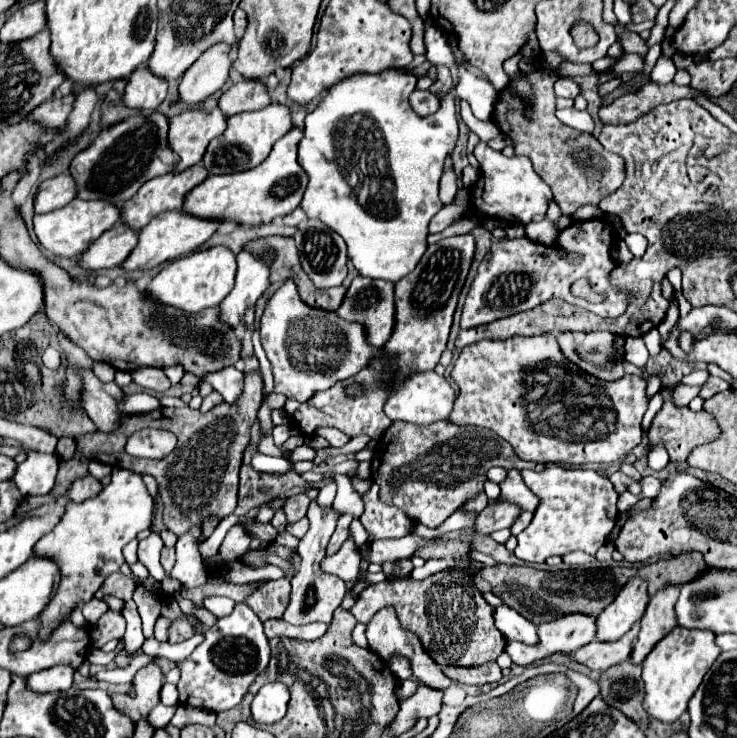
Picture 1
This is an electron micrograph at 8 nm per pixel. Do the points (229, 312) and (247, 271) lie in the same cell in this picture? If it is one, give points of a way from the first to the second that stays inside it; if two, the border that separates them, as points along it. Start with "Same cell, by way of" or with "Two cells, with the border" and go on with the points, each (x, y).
Same cell, by way of (241, 292)

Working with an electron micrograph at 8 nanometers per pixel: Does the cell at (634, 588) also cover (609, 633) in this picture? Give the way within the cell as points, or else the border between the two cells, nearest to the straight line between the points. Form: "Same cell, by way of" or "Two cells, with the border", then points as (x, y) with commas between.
Same cell, by way of (619, 609)

